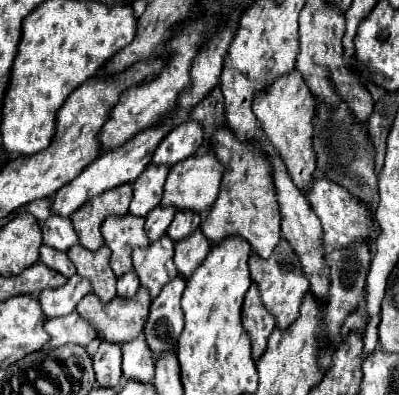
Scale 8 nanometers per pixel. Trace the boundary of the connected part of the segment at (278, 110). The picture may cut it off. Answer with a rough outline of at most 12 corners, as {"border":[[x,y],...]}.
{"border":[[303,75],[277,77],[253,113],[293,183],[315,171],[313,109]]}

